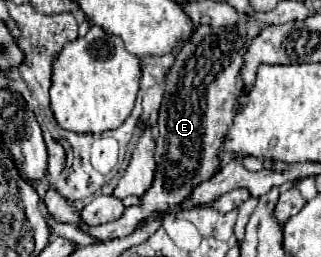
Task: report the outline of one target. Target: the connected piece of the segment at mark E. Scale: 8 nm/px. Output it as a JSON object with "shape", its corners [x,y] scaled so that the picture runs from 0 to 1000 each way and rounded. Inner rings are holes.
{"shape":[[[766,82],[760,97],[723,97],[723,105],[660,105],[660,97],[623,97],[604,128],[604,144],[567,183],[567,198],[548,214],[542,253],[523,276],[517,300],[517,354],[511,354],[511,393],[498,416],[498,455],[492,455],[492,502],[498,518],[486,525],[486,689],[474,728],[436,767],[436,805],[399,805],[386,821],[386,837],[368,860],[349,868],[324,868],[324,875],[262,875],[262,860],[249,860],[249,821],[181,751],[174,728],[156,728],[137,759],[137,790],[150,805],[150,829],[181,860],[181,868],[231,868],[249,899],[274,907],[280,922],[305,930],[305,938],[336,938],[355,922],[393,922],[399,907],[411,907],[436,860],[474,844],[492,821],[517,821],[536,813],[548,798],[561,798],[598,743],[598,728],[611,728],[617,712],[654,696],[679,650],[692,642],[692,626],[679,619],[679,580],[698,549],[698,525],[729,463],[729,416],[735,416],[735,370],[754,346],[754,300],[748,300],[748,268],[760,253],[760,206],[773,198],[785,152],[798,144],[798,128],[816,121],[816,97]]]}

